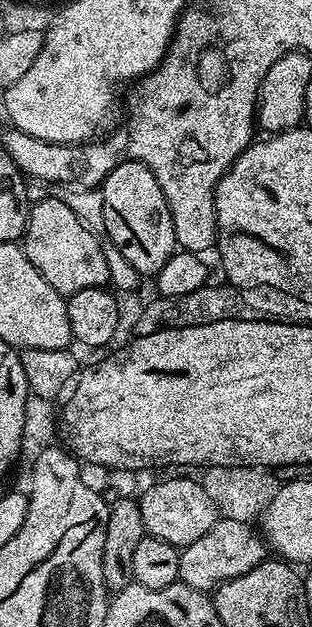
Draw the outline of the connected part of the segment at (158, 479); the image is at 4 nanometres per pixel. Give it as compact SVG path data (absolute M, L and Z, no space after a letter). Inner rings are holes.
M83 462L80 466L79 478L82 483L92 491L109 494L116 497L140 498L150 488L170 479L190 478L199 480L203 490L210 495L220 517L238 519L239 521L251 522L255 520L260 510L270 499L274 497L280 486L279 476L271 468L264 465L211 465L199 471L199 468L190 464L166 464L154 468L120 469L106 468L102 464Z

